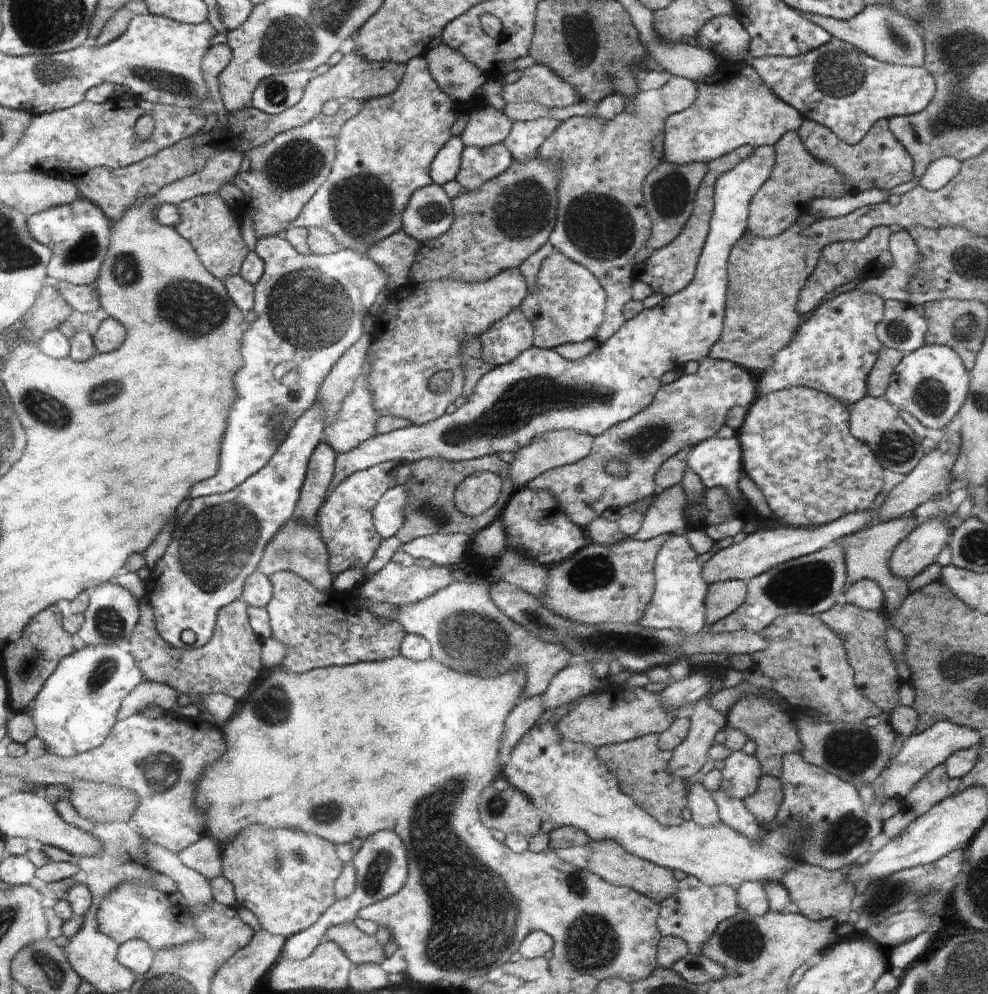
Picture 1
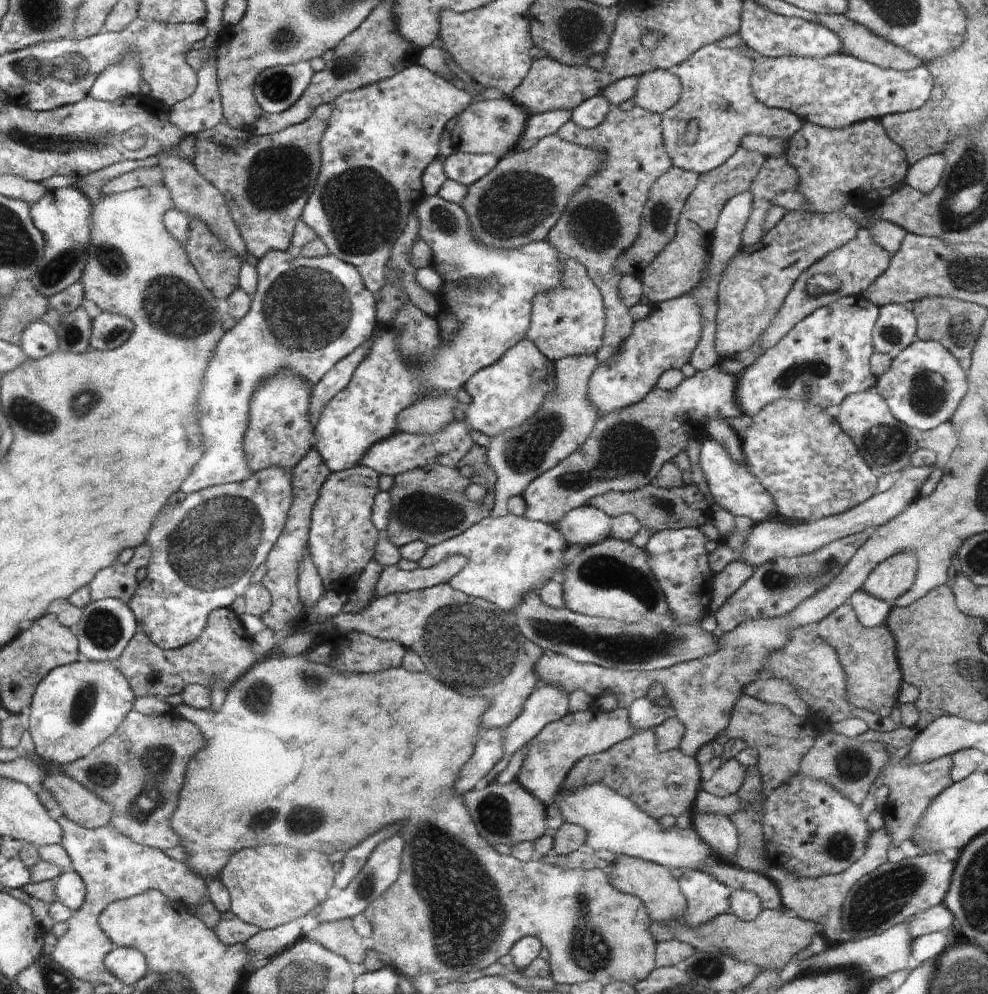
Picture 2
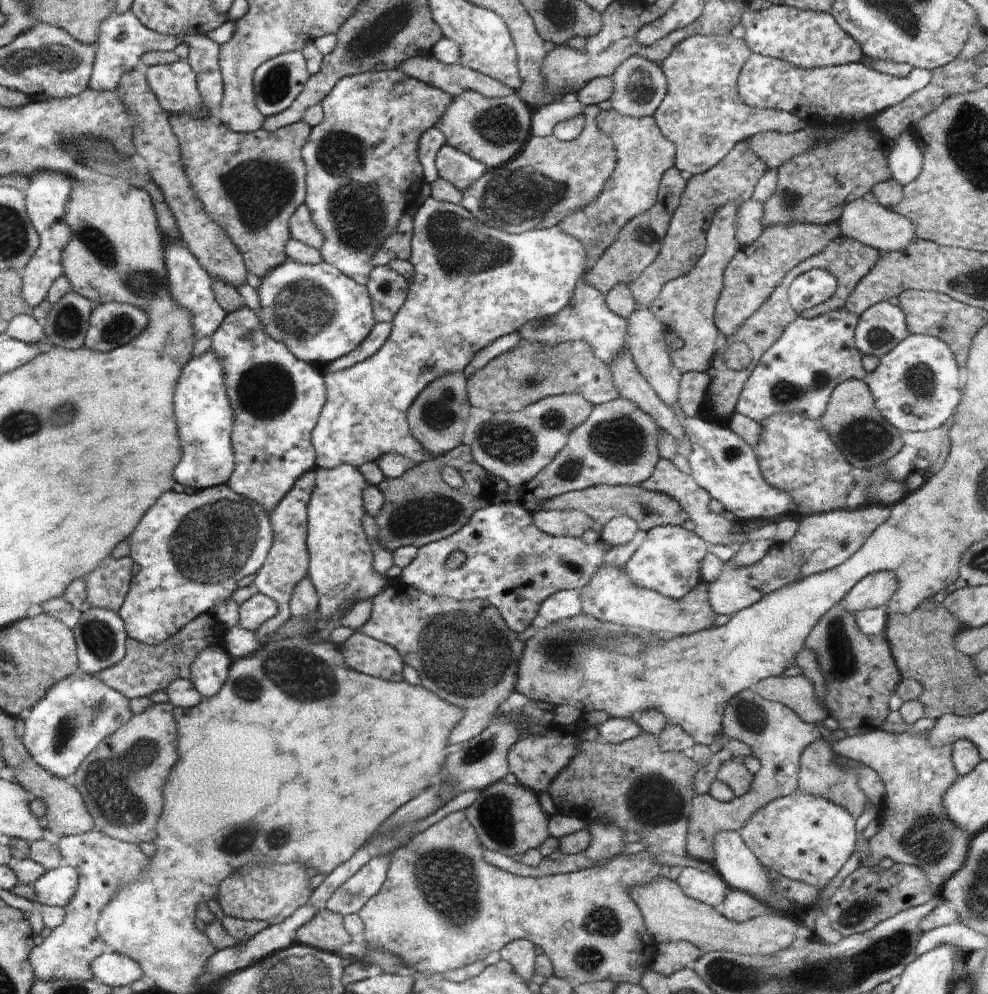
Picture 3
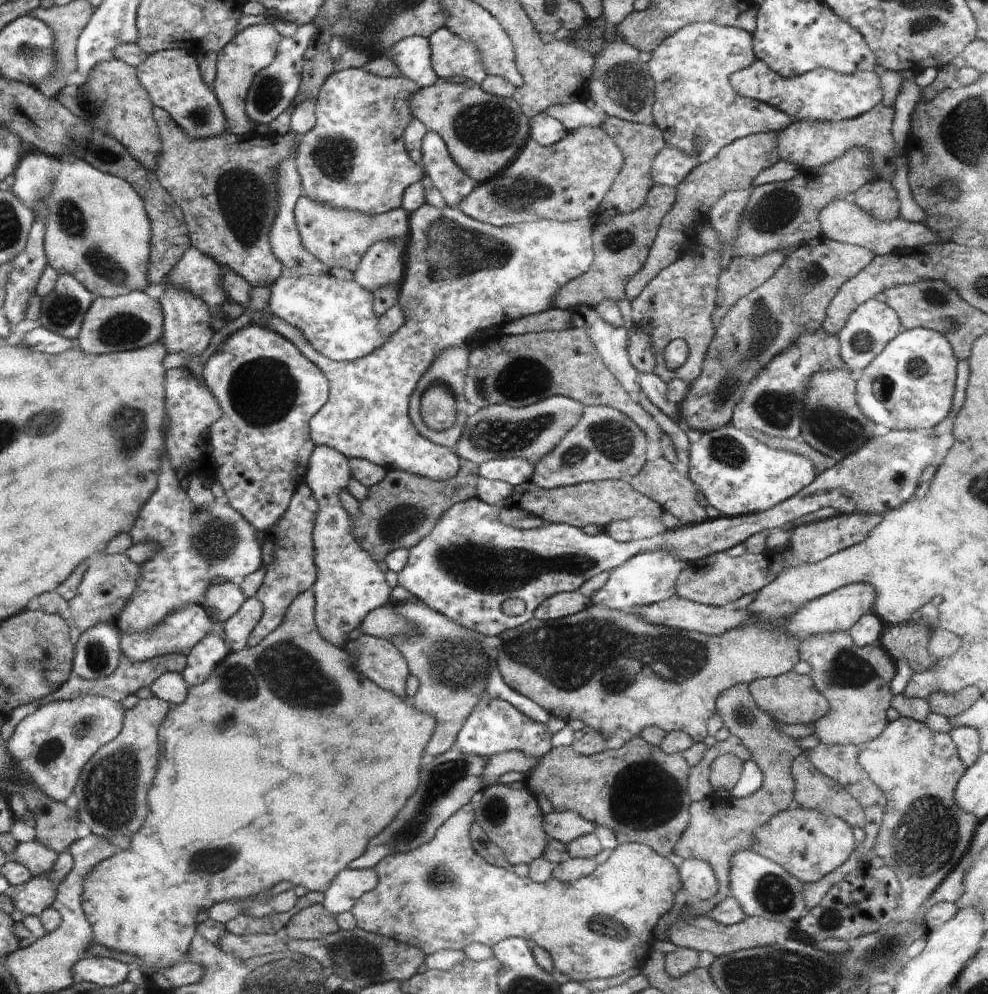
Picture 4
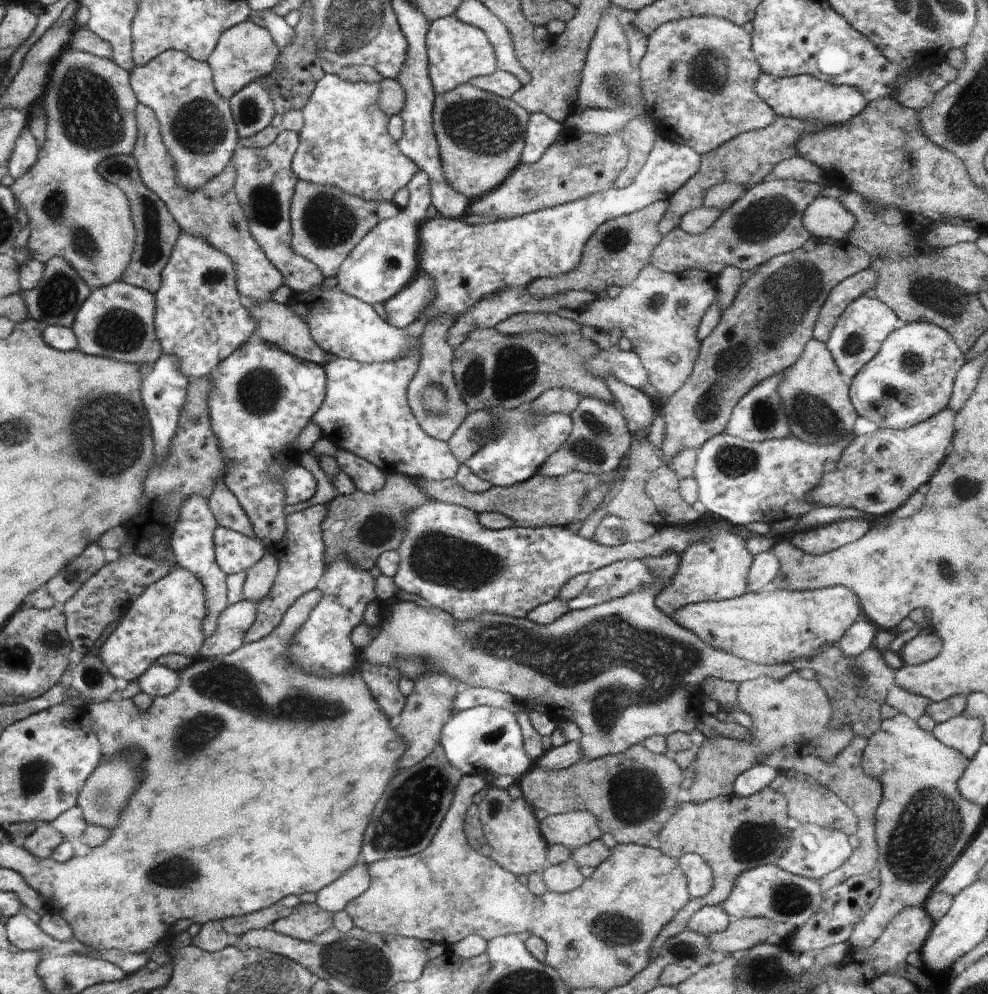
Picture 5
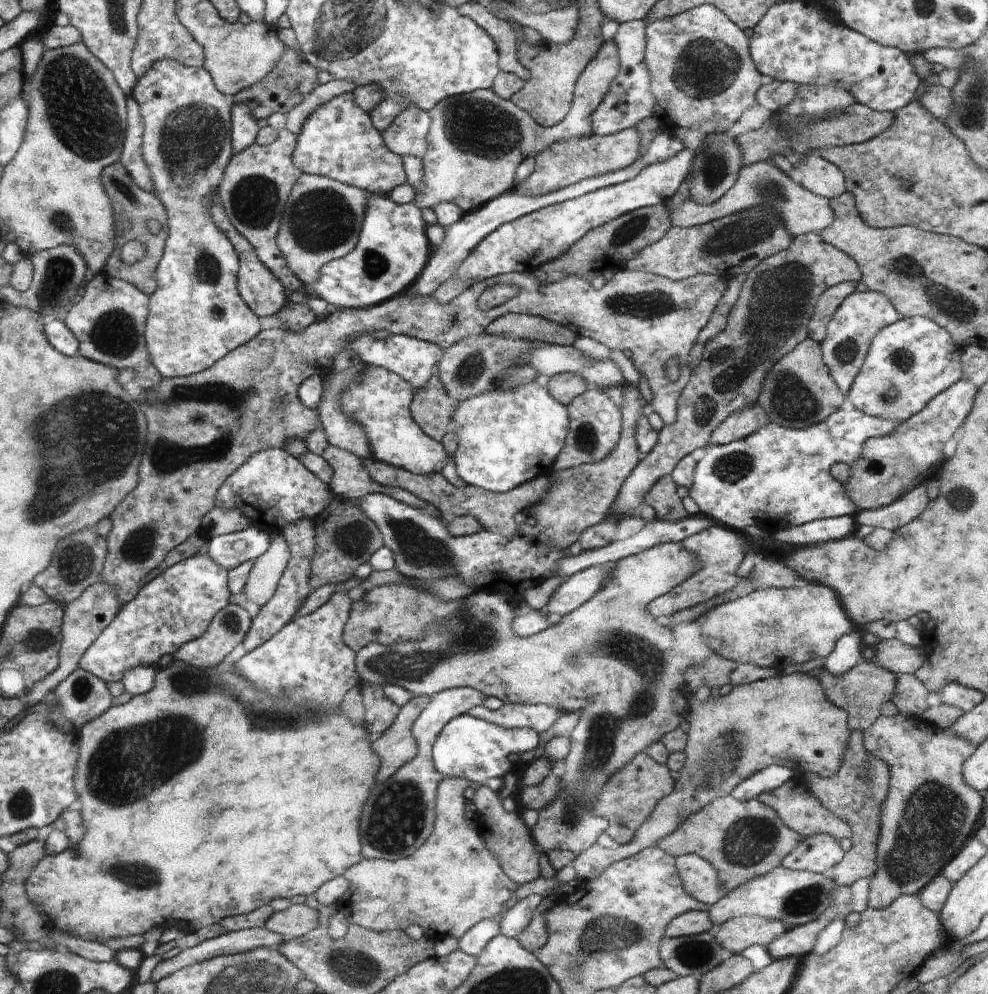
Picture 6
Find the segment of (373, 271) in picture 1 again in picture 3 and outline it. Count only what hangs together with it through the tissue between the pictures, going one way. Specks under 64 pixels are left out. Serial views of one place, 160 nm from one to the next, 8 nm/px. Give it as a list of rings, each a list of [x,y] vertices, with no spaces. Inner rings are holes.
[[[287,257],[283,264],[261,278],[257,293],[260,303],[257,314],[260,322],[266,327],[267,334],[274,340],[286,344],[287,349],[297,359],[312,364],[321,371],[332,361],[338,360],[362,345],[376,323],[374,301],[366,286],[357,283],[355,279],[324,260],[318,264],[302,264]],[[212,349],[195,358],[191,358],[183,368],[183,376],[179,378],[176,387],[176,420],[180,426],[180,440],[184,454],[180,466],[176,466],[176,480],[185,488],[196,490],[226,485],[235,472],[235,451],[232,446],[231,434],[234,432],[235,411],[227,395],[227,372],[224,370],[221,358]]]

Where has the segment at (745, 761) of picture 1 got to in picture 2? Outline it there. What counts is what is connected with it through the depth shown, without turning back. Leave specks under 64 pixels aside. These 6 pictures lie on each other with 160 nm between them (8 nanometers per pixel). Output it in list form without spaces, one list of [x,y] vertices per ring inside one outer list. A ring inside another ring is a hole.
[[[723,760],[720,768],[708,781],[703,782],[704,791],[717,797],[734,795],[741,787],[747,773],[747,767],[739,760]]]

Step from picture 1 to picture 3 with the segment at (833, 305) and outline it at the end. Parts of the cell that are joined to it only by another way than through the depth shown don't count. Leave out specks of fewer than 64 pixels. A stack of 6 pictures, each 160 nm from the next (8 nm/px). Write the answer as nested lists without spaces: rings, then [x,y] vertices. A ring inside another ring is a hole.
[[[844,308],[811,319],[796,317],[759,359],[750,380],[743,385],[735,412],[759,423],[778,413],[801,414],[820,420],[836,386],[848,379],[865,382],[867,378],[862,364],[863,354],[854,340],[859,318],[860,315]]]

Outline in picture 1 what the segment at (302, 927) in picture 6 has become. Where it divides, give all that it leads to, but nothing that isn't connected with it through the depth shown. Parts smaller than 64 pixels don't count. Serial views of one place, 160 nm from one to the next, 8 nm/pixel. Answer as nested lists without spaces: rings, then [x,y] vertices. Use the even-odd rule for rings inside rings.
[[[354,923],[332,926],[324,932],[324,940],[337,942],[354,965],[382,964],[386,956],[375,936],[362,932]]]

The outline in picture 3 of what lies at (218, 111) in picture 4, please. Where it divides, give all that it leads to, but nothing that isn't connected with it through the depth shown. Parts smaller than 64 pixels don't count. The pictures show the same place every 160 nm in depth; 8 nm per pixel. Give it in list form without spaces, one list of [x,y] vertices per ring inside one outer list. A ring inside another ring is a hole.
[[[186,61],[169,65],[152,65],[143,71],[156,98],[168,113],[187,114],[190,109],[201,109],[195,72]]]

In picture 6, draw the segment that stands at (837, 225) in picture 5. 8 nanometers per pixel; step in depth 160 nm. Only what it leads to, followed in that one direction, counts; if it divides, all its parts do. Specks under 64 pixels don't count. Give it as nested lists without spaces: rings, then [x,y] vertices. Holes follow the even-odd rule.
[[[758,161],[749,165],[743,165],[739,178],[730,187],[730,190],[712,204],[696,204],[692,200],[683,202],[675,209],[670,209],[670,223],[672,227],[695,227],[710,221],[718,221],[734,213],[762,205],[772,207],[783,218],[787,231],[792,236],[808,233],[821,233],[834,222],[835,214],[829,205],[829,199],[806,190],[798,185],[785,172],[769,162]]]

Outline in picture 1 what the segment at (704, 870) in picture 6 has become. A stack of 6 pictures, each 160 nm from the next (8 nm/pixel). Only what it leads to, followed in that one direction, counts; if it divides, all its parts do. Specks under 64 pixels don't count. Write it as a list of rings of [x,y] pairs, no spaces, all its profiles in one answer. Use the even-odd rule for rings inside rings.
[[[687,875],[678,885],[678,892],[659,904],[662,911],[659,914],[658,927],[663,936],[683,938],[689,946],[690,953],[698,953],[714,934],[720,922],[734,916],[740,910],[738,891],[728,885],[708,886],[692,875]]]

